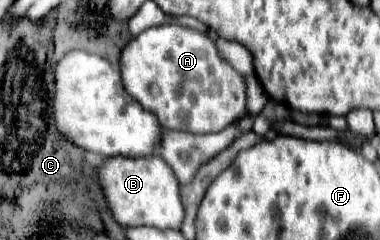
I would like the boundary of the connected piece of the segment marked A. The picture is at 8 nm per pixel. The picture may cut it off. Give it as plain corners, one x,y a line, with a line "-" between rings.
158,26
148,28
140,36
132,38
120,52
120,76
124,90
140,102
140,106
152,114
156,114
158,122
166,130
184,130
192,134
210,134
220,132
228,124
232,124
238,116
246,112
246,94
242,76
226,64
206,34
198,30
190,30
184,26

